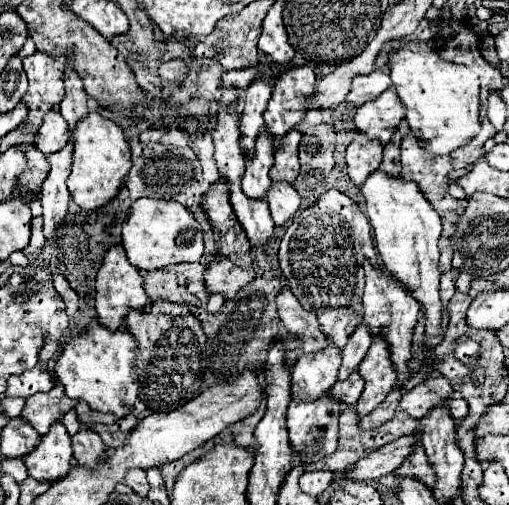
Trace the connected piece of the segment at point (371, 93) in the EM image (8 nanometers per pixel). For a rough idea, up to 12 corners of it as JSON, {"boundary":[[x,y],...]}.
{"boundary":[[389,65],[357,75],[347,95],[357,107],[391,87]]}

